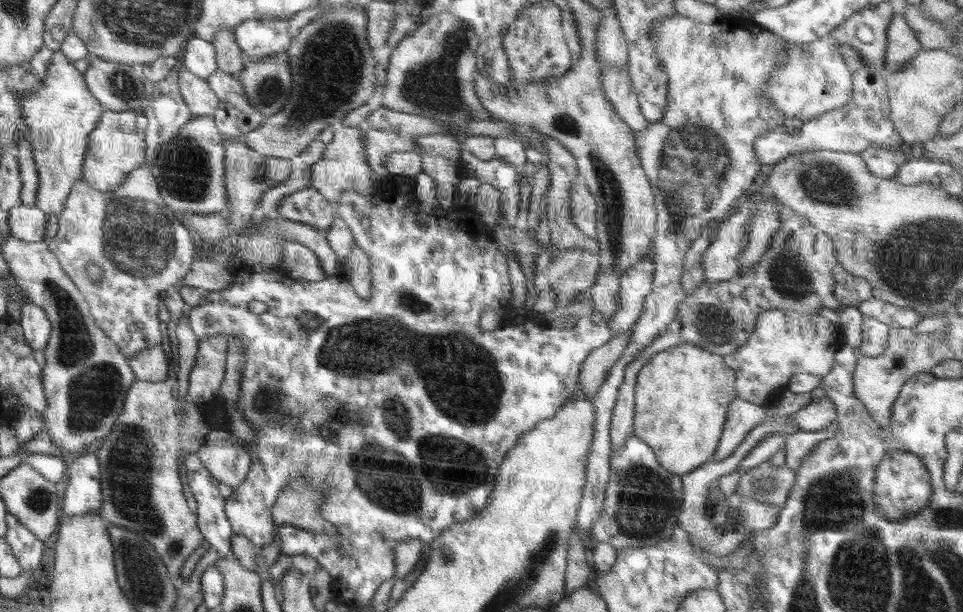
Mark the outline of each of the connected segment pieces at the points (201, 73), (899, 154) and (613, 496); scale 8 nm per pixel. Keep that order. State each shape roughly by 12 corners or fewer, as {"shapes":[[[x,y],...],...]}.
{"shapes":[[[192,37],[180,55],[183,66],[208,79],[217,69],[215,46]],[[869,148],[859,155],[878,178],[909,160],[906,148]],[[635,435],[610,454],[593,541],[667,541],[681,476]]]}

